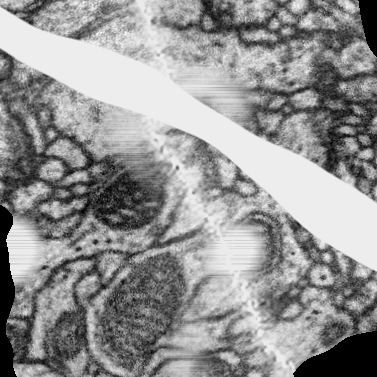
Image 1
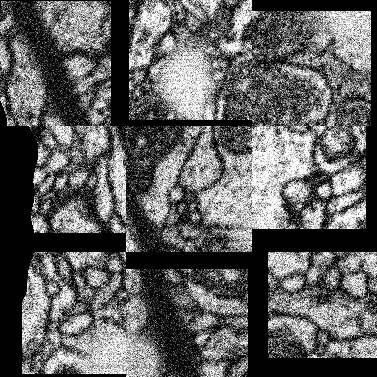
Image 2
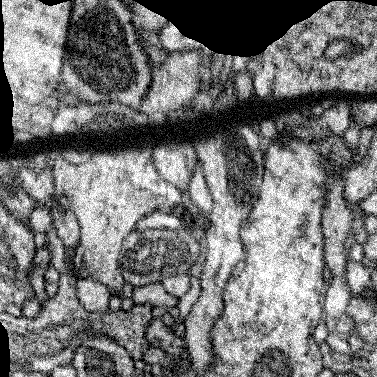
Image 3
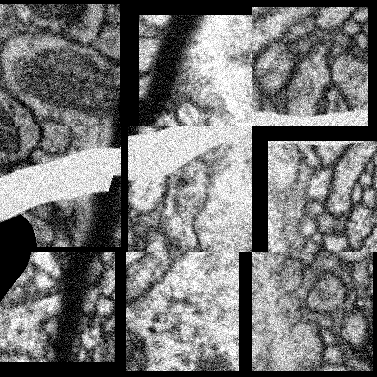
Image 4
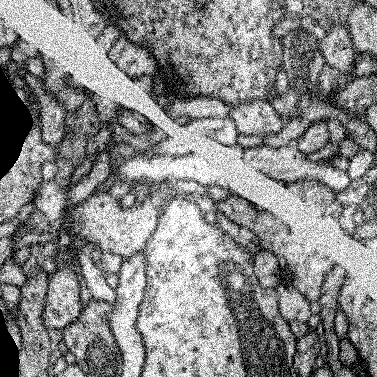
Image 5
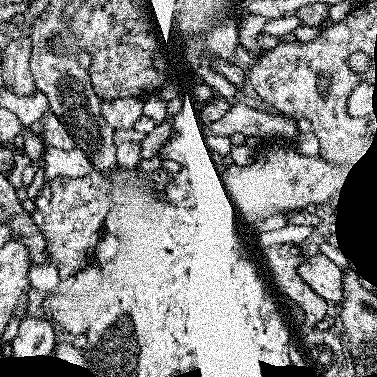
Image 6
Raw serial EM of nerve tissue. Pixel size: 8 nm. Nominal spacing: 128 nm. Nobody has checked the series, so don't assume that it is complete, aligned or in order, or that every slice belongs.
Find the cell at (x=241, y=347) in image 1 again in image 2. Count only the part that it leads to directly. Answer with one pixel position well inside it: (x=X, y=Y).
(x=311, y=220)

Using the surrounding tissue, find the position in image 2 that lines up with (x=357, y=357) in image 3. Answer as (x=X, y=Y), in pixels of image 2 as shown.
(x=91, y=299)

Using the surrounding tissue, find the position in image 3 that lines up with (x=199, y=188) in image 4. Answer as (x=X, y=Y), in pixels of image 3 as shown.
(x=245, y=183)

